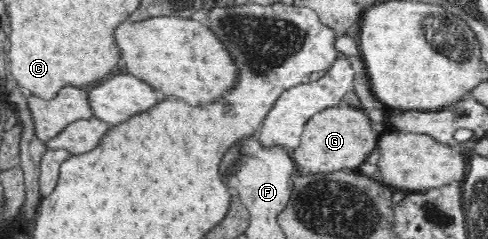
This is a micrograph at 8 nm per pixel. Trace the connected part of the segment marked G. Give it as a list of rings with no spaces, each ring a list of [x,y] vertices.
[[[341,100],[308,118],[300,133],[300,143],[289,155],[297,168],[309,173],[354,171],[366,159],[367,153],[371,152],[379,135],[362,110]]]

